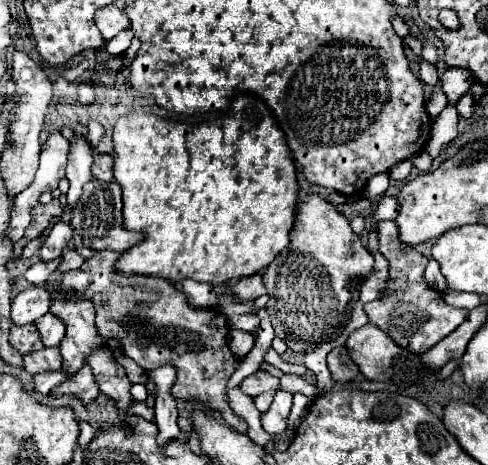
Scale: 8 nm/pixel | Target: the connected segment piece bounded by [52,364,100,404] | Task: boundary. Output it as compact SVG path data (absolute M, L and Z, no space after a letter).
M84 364L78 372L74 372L74 376L68 376L62 384L58 384L52 394L78 394L84 404L88 404L92 398L98 396L98 384L94 380L94 372L88 364Z

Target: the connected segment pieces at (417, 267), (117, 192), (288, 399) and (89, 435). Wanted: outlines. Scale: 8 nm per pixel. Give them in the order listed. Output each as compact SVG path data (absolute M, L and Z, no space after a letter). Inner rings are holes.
M384 220L378 226L378 236L380 236L380 252L390 262L390 278L384 294L378 300L366 304L364 310L370 318L370 324L384 330L396 344L400 344L410 352L422 354L432 346L436 346L450 332L454 332L466 320L468 310L448 306L442 300L442 296L426 284L426 280L422 278L422 270L428 264L428 258L422 256L416 248L402 246L398 224L394 220Z
M100 180L88 182L84 186L82 198L72 208L72 222L70 224L74 226L76 234L82 236L84 246L94 248L94 250L110 248L110 250L116 250L122 254L144 238L144 234L130 232L124 228L124 222L122 222L122 190L116 182L100 182Z
M278 390L274 394L274 402L272 402L270 410L262 414L262 426L264 426L264 430L268 434L272 434L272 436L282 434L286 430L290 408L292 408L292 394L284 392L284 390Z
M82 420L82 422L80 422L80 440L78 440L78 446L84 448L84 446L94 438L96 430L98 430L96 424L92 424L92 422L88 422L88 420Z

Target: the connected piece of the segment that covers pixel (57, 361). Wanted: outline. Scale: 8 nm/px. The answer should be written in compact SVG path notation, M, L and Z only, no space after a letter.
M42 348L38 352L30 352L30 356L24 356L22 360L24 360L24 368L32 374L62 368L62 356L58 348Z

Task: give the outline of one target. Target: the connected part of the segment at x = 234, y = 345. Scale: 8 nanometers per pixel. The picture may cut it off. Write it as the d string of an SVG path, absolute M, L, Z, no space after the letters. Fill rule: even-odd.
M230 330L230 348L236 356L246 356L254 346L254 334L244 330Z

